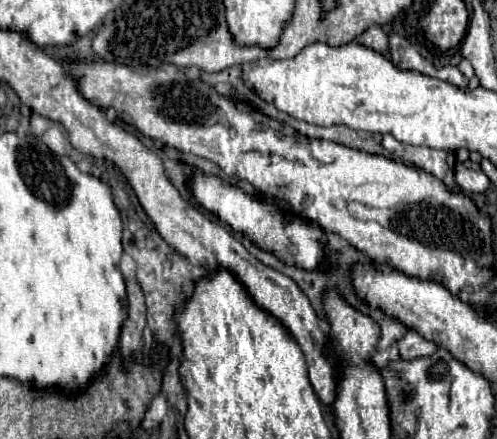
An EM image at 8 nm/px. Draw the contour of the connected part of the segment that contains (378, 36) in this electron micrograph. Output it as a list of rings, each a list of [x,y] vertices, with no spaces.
[[[373,26],[373,28],[369,28],[365,34],[361,34],[361,36],[357,38],[357,42],[361,42],[363,46],[371,46],[373,50],[379,50],[381,54],[387,54],[387,50],[389,50],[387,34],[383,32],[381,26]]]

